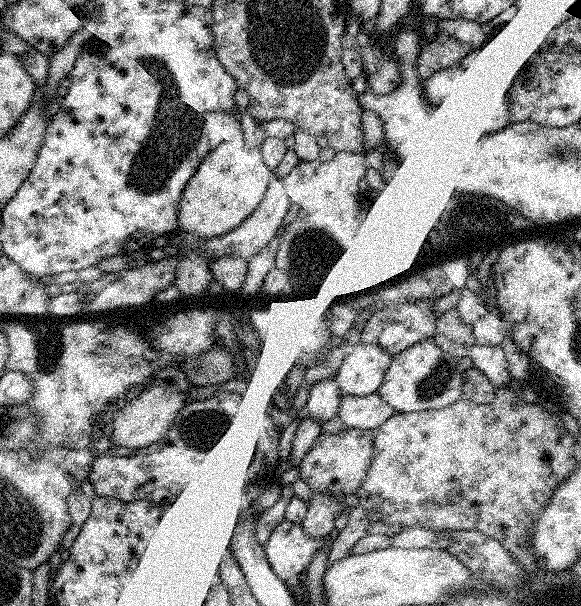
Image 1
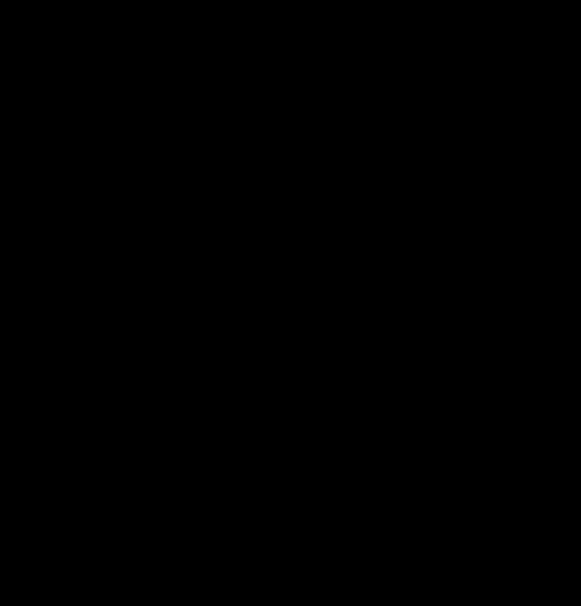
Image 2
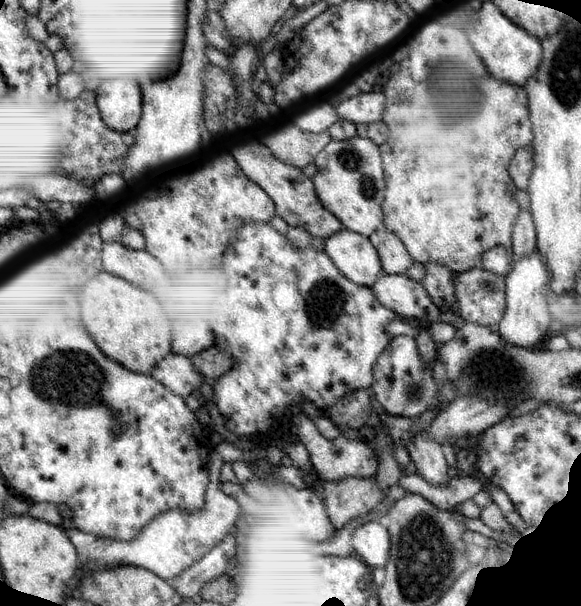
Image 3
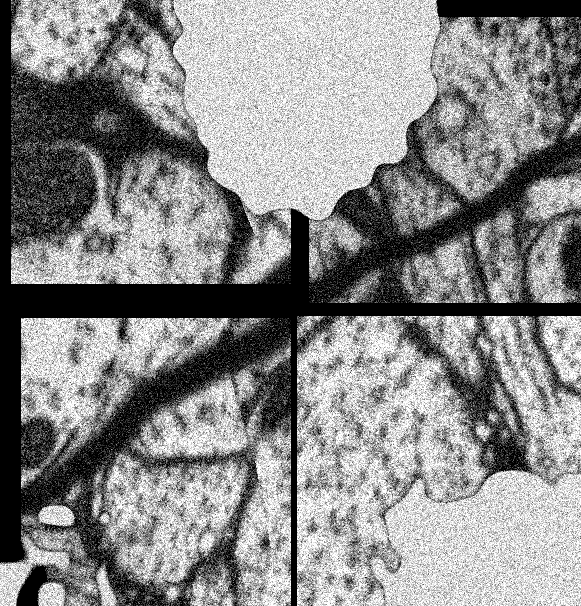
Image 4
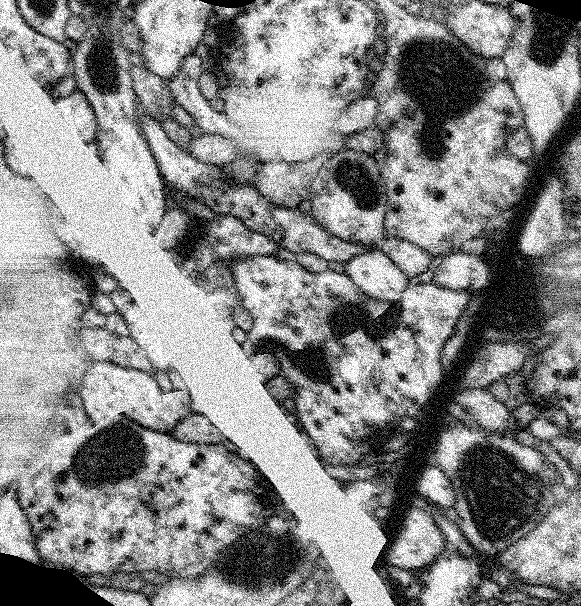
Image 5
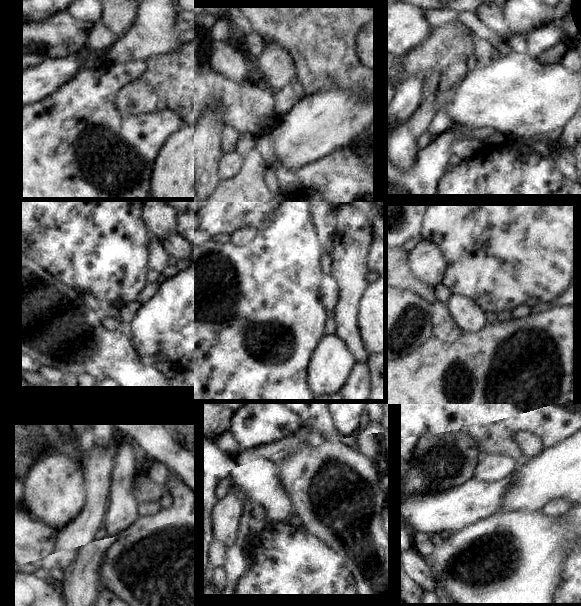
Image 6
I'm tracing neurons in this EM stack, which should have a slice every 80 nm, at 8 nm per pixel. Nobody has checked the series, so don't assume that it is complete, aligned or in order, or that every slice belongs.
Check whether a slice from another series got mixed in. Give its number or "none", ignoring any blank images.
4

